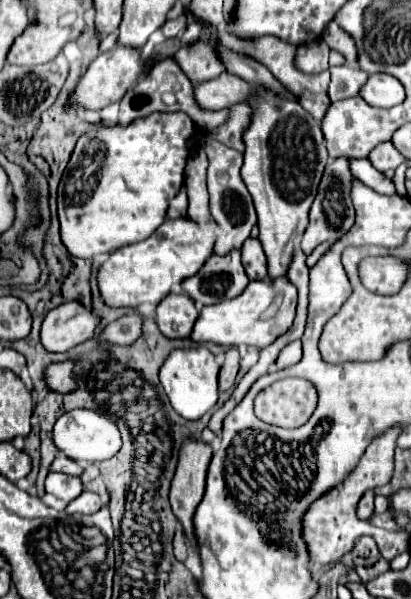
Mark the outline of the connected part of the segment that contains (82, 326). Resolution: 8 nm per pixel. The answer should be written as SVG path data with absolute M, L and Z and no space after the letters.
M70 300L50 310L42 322L40 338L48 352L68 352L94 336L100 316L82 302Z

